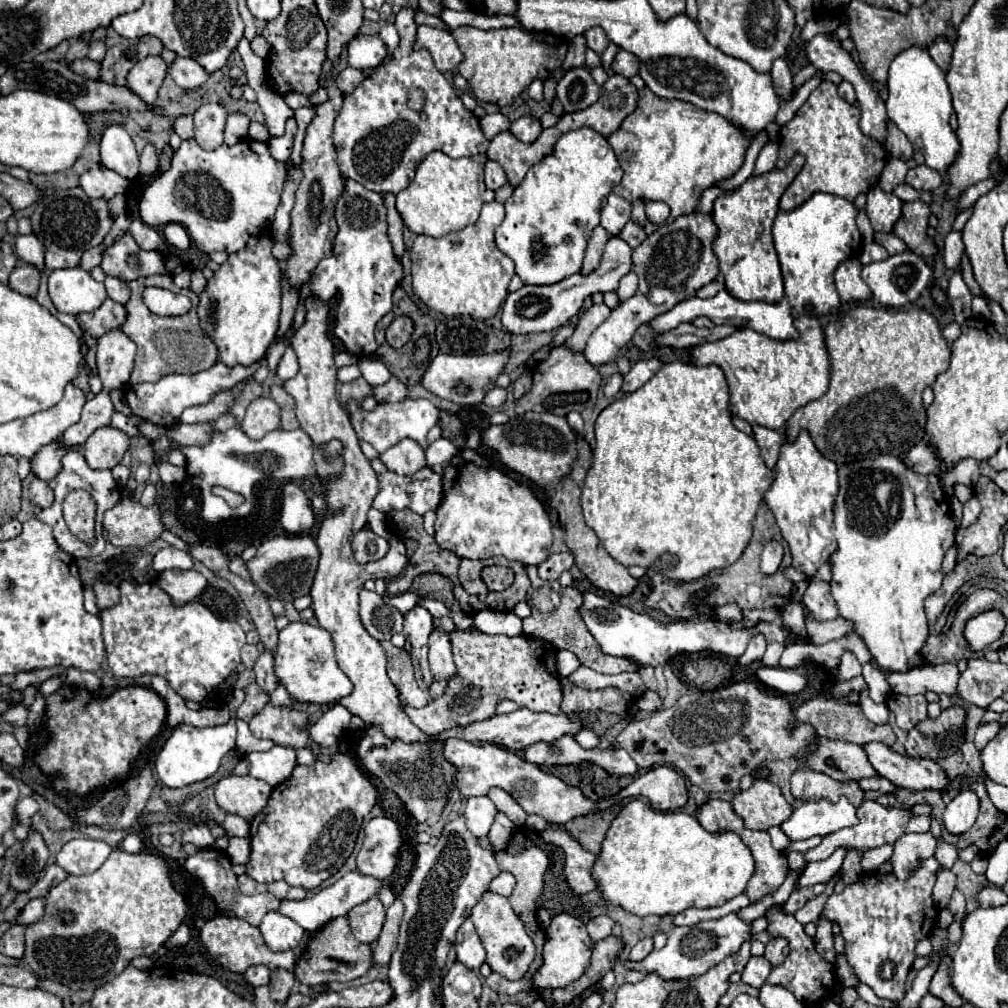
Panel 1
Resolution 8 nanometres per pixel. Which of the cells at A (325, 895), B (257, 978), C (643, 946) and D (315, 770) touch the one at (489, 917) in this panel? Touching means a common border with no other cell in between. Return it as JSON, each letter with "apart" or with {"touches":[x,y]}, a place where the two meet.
{"A":"apart","B":"apart","C":"apart","D":"apart"}

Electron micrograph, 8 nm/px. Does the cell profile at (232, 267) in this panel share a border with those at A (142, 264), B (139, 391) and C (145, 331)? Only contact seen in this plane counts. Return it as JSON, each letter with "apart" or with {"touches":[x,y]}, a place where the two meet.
{"A":"apart","B":{"touches":[239,364]},"C":{"touches":[208,336]}}

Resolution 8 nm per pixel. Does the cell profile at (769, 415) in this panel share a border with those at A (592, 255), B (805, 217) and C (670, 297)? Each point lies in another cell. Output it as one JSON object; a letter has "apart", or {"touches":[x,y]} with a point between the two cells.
{"A":"apart","B":{"touches":[764,334]},"C":"apart"}

